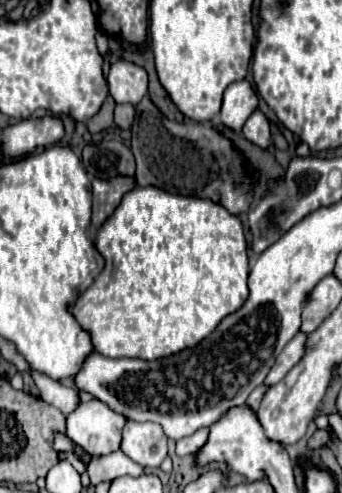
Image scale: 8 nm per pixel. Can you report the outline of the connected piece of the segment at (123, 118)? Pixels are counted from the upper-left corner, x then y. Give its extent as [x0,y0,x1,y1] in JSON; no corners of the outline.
[115,105,135,129]

